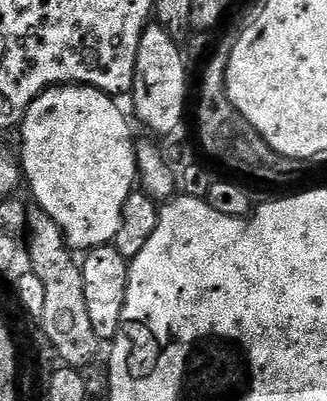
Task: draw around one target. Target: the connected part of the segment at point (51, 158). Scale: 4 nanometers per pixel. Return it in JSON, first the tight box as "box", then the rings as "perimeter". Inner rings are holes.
{"box":[20,86,136,252],"perimeter":[[[52,86],[36,96],[36,100],[32,100],[20,127],[20,169],[25,181],[30,181],[30,190],[38,201],[35,202],[37,209],[56,220],[66,238],[67,246],[75,251],[79,250],[78,252],[113,243],[116,232],[120,232],[124,200],[128,200],[128,196],[136,188],[136,138],[130,135],[131,119],[126,119],[121,108],[114,102],[117,101],[111,95],[94,86]]]}

